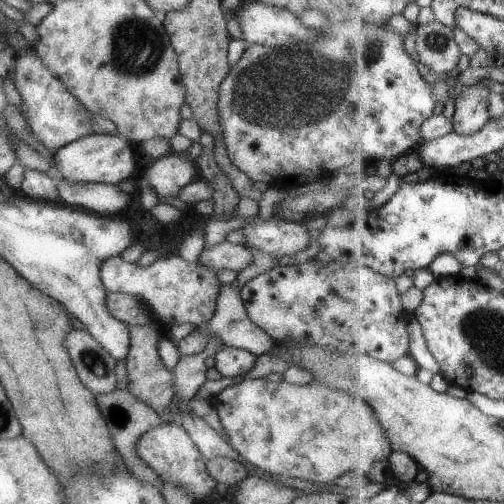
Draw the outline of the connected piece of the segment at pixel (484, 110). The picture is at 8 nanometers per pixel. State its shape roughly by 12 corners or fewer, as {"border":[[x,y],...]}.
{"border":[[491,80],[463,88],[456,130],[481,131],[490,121]]}

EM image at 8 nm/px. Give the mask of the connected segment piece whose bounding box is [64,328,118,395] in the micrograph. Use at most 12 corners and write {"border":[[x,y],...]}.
{"border":[[89,333],[64,341],[95,394],[118,389],[117,360]]}

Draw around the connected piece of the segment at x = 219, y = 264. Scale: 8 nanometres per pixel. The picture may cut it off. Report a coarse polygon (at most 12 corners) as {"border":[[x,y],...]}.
{"border":[[222,241],[206,248],[199,262],[239,273],[252,264],[252,250]]}

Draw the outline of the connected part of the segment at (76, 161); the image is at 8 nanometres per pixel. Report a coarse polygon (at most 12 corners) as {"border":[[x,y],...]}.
{"border":[[86,135],[53,152],[61,178],[114,183],[136,160],[120,135]]}

